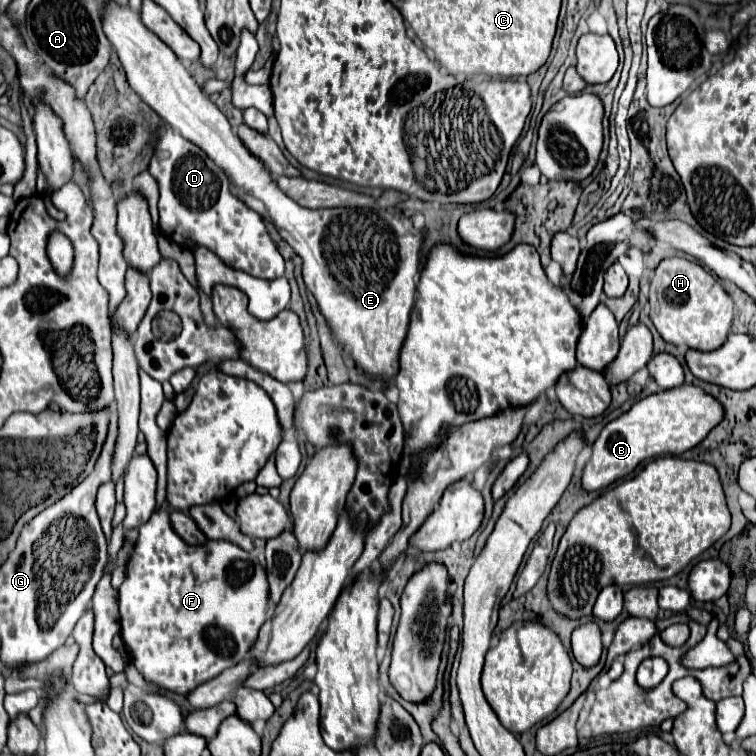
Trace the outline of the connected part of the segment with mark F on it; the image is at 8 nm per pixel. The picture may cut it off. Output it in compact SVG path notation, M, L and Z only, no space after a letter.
M164 502L152 516L148 522L144 522L138 528L140 536L138 542L134 546L134 552L128 560L126 566L126 580L118 590L118 602L120 602L120 626L122 626L122 640L124 640L124 648L130 656L130 662L136 666L136 670L142 674L142 678L150 684L156 684L158 688L166 690L166 692L174 692L174 694L182 694L186 696L192 688L216 678L222 670L242 662L248 656L250 646L254 644L260 626L266 620L266 610L268 610L268 580L266 580L266 572L262 570L262 566L258 564L258 558L250 552L244 552L242 548L238 548L232 542L226 540L208 540L204 546L188 546L184 544L184 540L180 540L180 536L174 532L172 524L170 524L170 504Z

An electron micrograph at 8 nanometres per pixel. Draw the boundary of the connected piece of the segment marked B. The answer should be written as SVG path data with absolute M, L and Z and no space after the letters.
M690 384L646 396L602 428L602 434L592 444L592 456L582 472L582 488L586 492L608 488L612 482L628 476L648 458L682 454L700 444L720 420L722 406L718 400L712 400L712 396Z

